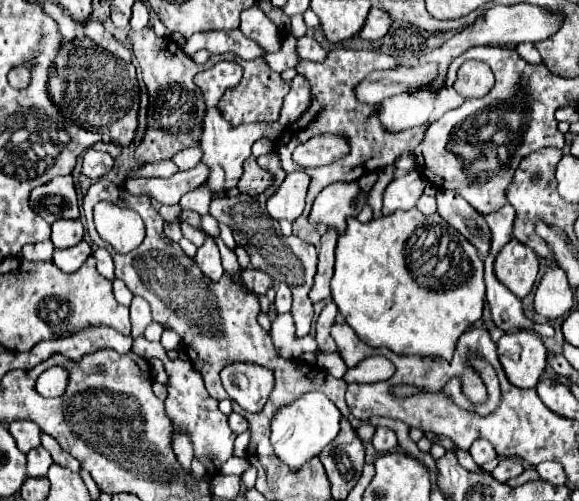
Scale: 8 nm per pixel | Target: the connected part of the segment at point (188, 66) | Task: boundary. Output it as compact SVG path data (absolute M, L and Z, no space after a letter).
M145 28L141 32L129 32L129 40L133 44L133 54L139 60L143 80L149 90L149 114L147 114L147 132L145 140L137 148L137 162L159 162L173 158L179 150L189 146L199 146L199 134L201 134L201 122L205 104L199 96L199 90L193 84L193 76L201 70L207 70L220 62L220 55L211 55L207 64L195 64L191 58L187 58L181 48L171 38L159 38L151 28Z

